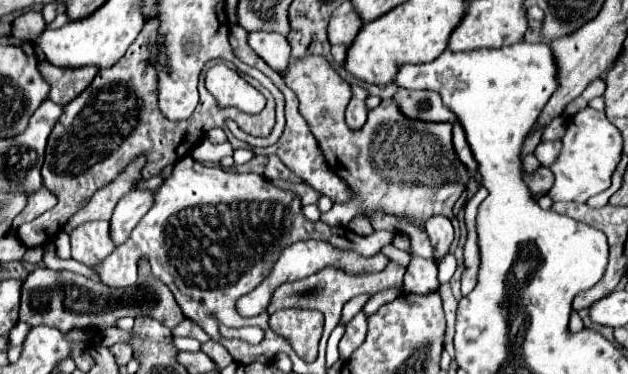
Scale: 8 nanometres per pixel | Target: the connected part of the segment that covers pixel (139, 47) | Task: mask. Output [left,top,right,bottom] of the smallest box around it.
[18,19,230,247]

